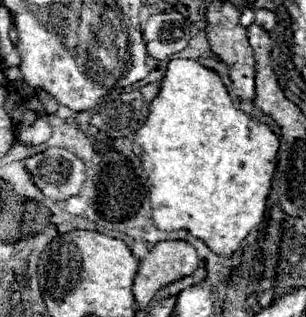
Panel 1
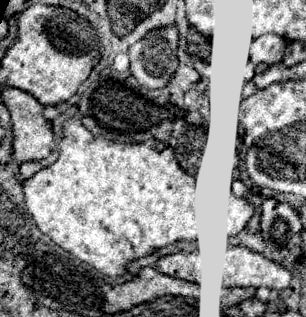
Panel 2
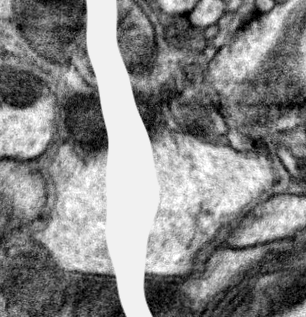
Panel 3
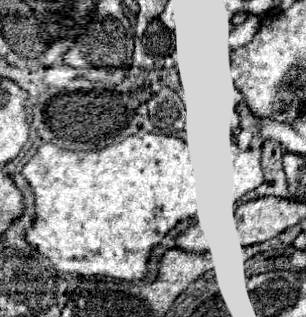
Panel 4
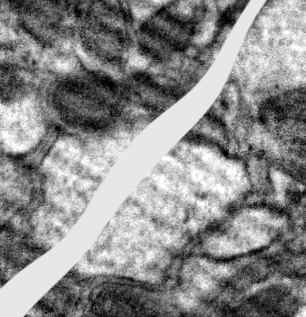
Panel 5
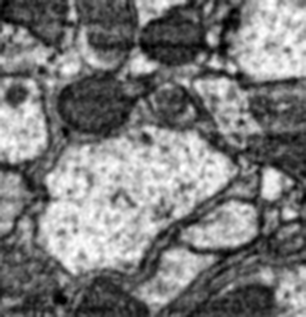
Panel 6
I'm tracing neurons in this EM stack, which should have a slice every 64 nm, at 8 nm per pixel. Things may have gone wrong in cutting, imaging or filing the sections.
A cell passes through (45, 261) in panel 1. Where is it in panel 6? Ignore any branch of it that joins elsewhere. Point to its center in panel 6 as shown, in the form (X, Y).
(6, 127)

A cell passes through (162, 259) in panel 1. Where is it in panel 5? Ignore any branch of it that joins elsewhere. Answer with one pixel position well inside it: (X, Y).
(9, 184)

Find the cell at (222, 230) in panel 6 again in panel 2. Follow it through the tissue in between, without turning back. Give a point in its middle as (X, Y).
(237, 266)

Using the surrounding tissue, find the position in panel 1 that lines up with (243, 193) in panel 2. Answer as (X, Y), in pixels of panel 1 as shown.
(158, 77)

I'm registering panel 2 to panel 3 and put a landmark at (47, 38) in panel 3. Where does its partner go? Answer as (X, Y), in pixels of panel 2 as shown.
(120, 8)

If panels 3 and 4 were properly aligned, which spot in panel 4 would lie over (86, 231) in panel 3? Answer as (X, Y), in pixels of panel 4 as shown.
(84, 230)

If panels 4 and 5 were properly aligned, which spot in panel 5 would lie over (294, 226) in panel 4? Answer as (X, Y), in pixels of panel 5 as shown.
(290, 233)

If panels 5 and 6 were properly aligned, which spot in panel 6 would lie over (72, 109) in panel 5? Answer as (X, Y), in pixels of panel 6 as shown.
(82, 116)

